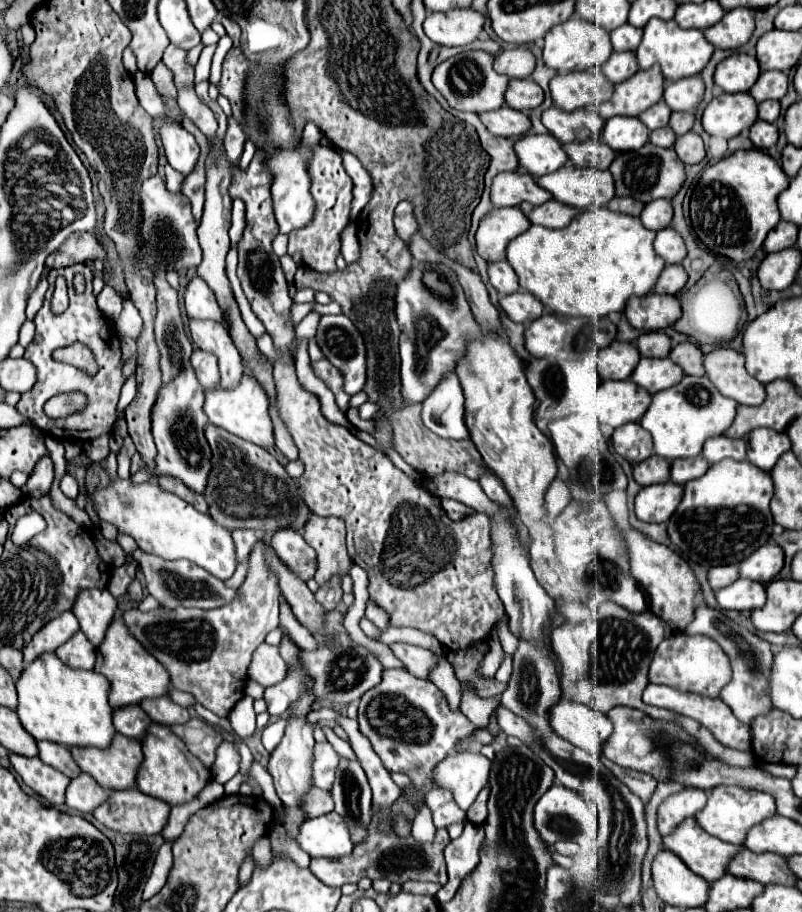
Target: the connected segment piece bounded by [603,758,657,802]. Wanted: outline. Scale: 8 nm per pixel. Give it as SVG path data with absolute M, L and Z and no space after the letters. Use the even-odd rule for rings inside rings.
M603 758L603 764L627 786L631 786L631 790L635 790L635 794L639 794L639 798L643 802L649 800L649 796L653 794L655 786L657 786L657 780L651 776L651 774L645 774L645 772L635 772L635 770L627 770L627 768L621 768L613 762L609 762L607 758Z

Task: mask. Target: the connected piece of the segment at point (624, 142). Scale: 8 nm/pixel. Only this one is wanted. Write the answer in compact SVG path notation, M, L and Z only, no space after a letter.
M615 116L609 118L603 132L603 142L615 152L639 150L649 140L649 128L639 118Z

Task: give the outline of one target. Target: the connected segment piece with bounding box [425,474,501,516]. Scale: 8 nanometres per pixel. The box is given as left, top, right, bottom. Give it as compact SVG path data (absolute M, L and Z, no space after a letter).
M443 474L431 482L425 482L427 488L441 498L453 498L457 502L463 502L465 506L483 512L487 516L499 514L501 506L487 498L487 494L481 490L479 482L463 478L461 474Z

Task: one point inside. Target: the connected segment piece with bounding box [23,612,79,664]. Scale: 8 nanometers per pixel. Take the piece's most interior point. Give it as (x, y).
(53, 634)

